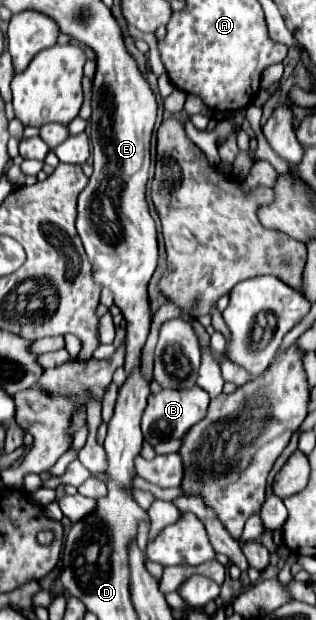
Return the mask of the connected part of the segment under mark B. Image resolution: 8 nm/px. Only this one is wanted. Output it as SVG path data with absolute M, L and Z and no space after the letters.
M192 386L190 390L162 390L158 394L150 394L148 406L142 414L142 434L154 446L162 438L182 438L188 428L192 428L202 416L206 416L210 404L210 396L200 386Z

